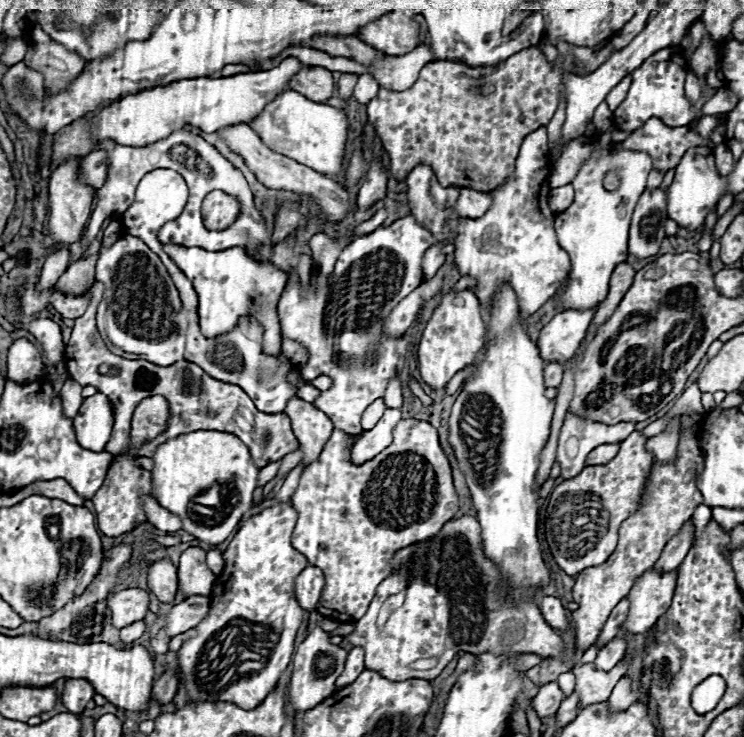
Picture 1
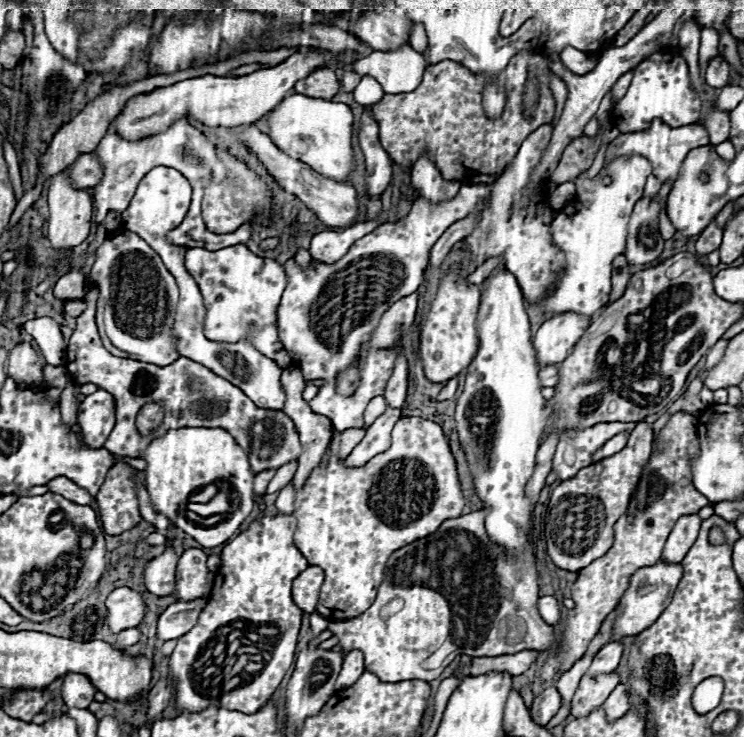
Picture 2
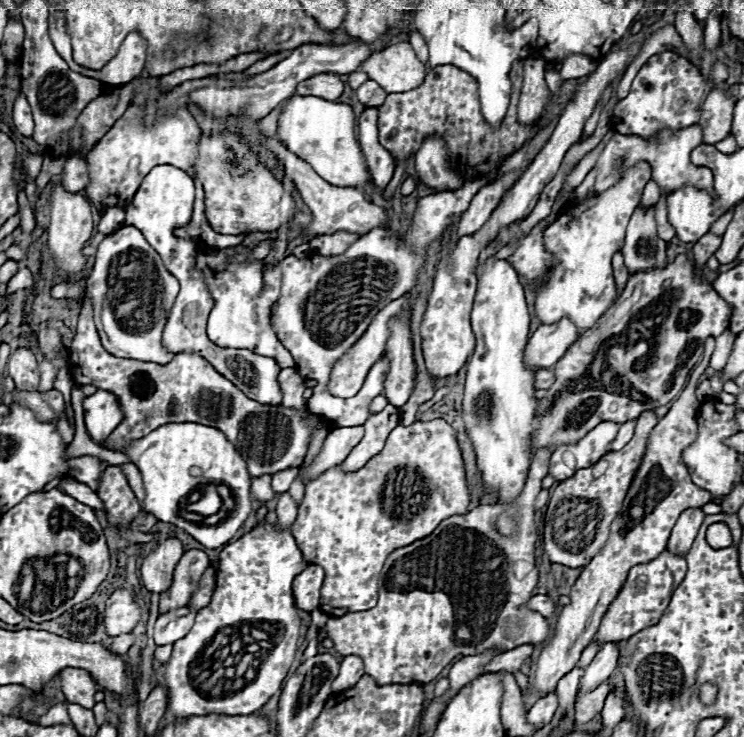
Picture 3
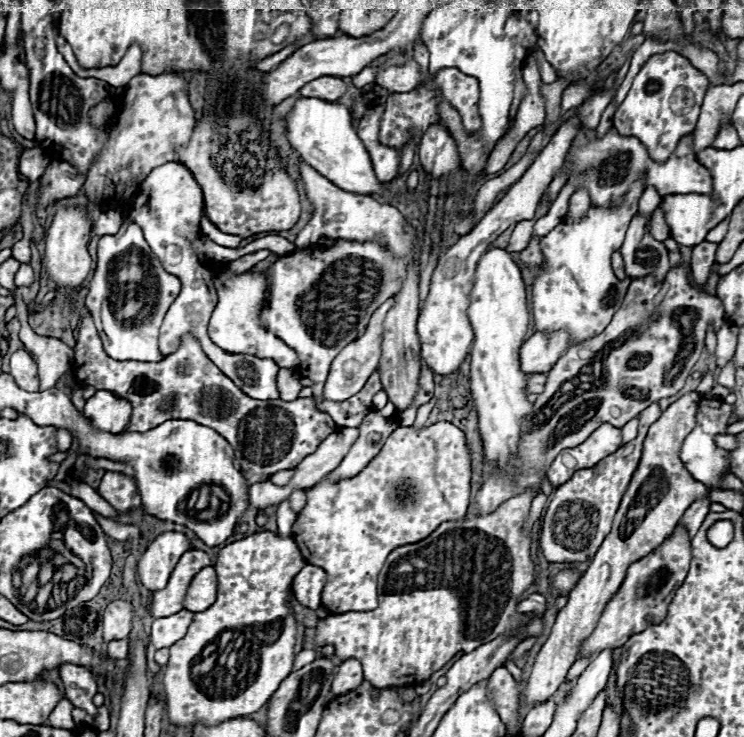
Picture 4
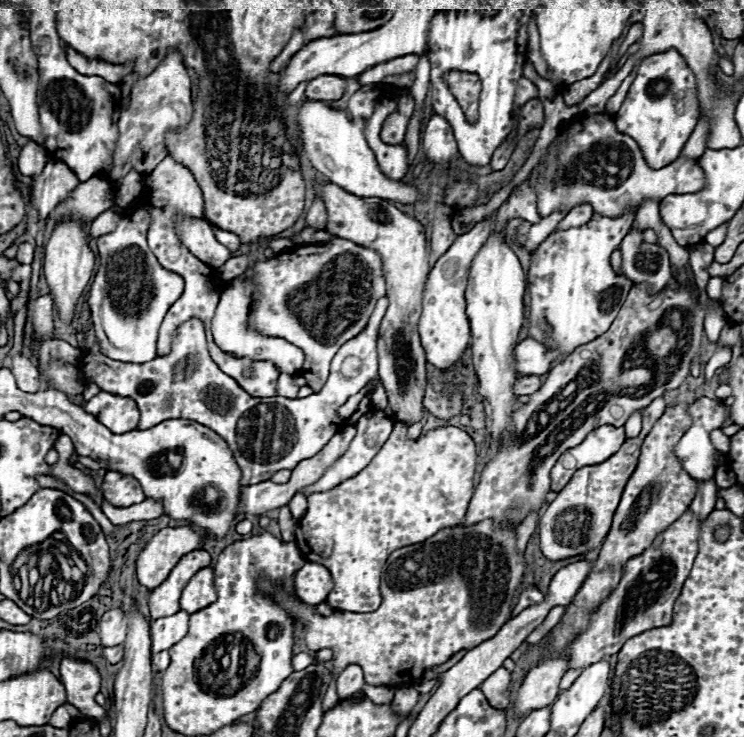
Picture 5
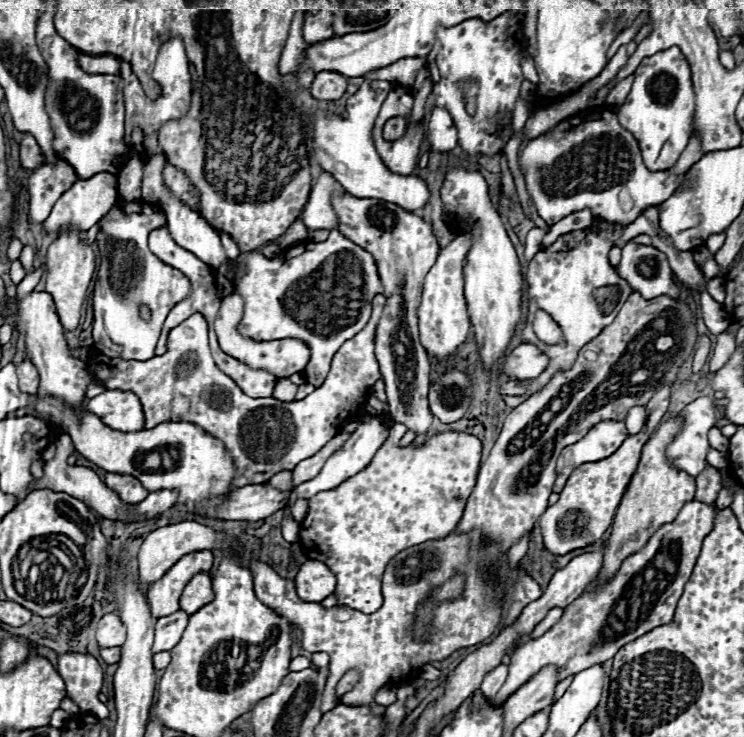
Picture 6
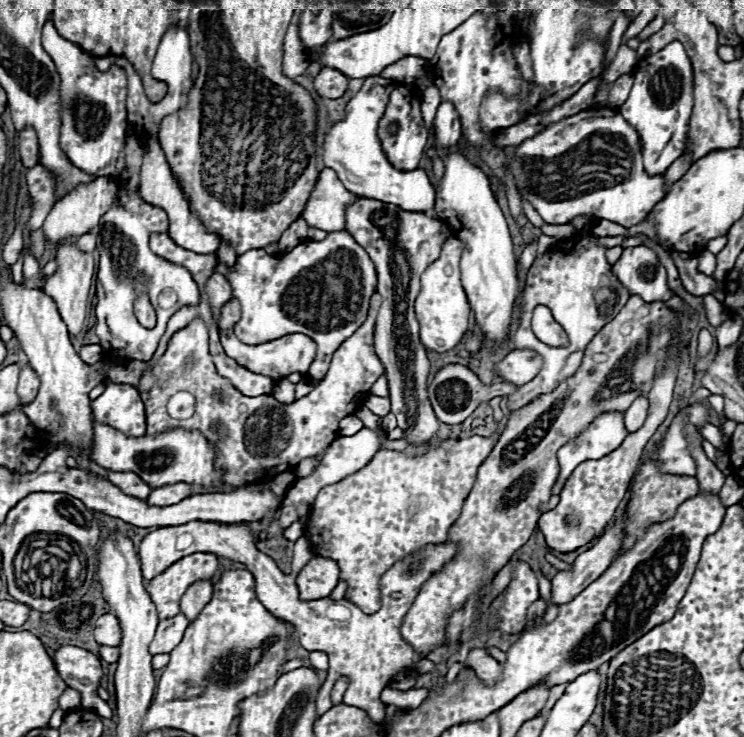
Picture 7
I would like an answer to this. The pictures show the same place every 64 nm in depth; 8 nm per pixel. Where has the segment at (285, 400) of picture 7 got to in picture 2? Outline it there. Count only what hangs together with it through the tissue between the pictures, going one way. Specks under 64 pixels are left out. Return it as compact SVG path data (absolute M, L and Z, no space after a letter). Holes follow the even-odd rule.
M296 366L286 368L286 370L282 372L282 386L284 386L284 390L286 390L286 404L284 404L282 410L294 420L294 426L296 426L296 430L298 430L298 434L300 434L300 442L302 442L302 454L300 454L300 458L298 458L298 470L296 470L296 474L294 474L294 486L300 488L300 486L304 484L306 476L310 474L310 468L314 468L314 466L320 464L320 460L322 460L322 456L324 456L324 452L326 452L326 448L328 448L328 442L330 442L334 430L332 430L332 424L330 424L330 420L328 420L326 416L312 412L310 406L308 406L308 402L302 400L302 390L304 390L304 386L306 386L306 380L302 378L300 368L296 368Z

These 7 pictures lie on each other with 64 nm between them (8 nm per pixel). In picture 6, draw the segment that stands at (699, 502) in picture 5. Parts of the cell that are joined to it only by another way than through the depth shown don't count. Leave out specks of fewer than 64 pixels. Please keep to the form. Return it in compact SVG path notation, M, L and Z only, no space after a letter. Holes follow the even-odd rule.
M712 466L706 468L706 472L702 472L702 476L696 476L696 502L702 504L714 504L716 496L720 492L722 484L720 484L720 472Z

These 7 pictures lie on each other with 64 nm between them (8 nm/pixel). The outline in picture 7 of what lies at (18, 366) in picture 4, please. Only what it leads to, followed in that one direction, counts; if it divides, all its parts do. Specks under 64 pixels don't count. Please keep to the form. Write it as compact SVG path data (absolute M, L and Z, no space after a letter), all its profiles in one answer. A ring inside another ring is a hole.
M24 366L20 370L20 380L18 380L18 396L20 396L22 404L30 404L36 398L38 386L40 386L38 374L30 366Z

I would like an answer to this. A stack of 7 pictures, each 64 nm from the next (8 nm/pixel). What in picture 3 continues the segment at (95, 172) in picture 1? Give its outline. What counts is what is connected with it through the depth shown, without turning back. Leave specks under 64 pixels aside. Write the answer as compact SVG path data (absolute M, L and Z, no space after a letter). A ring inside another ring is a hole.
M72 156L72 158L64 164L64 170L62 170L58 182L60 182L68 192L80 192L80 190L84 190L86 184L90 182L86 158Z

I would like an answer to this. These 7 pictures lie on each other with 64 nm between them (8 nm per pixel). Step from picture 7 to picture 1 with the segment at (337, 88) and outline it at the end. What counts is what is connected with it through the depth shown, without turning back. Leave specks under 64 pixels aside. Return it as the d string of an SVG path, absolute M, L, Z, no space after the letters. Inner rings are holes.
M306 66L290 78L288 86L314 102L326 102L332 96L332 72L318 66Z

